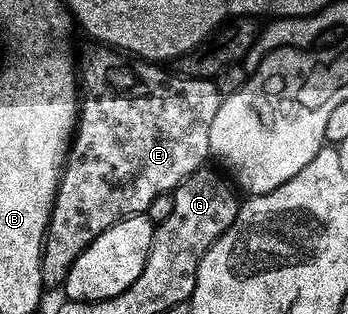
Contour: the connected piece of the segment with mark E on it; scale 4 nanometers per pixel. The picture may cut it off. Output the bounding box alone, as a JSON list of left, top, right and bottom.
[41,47,223,290]

